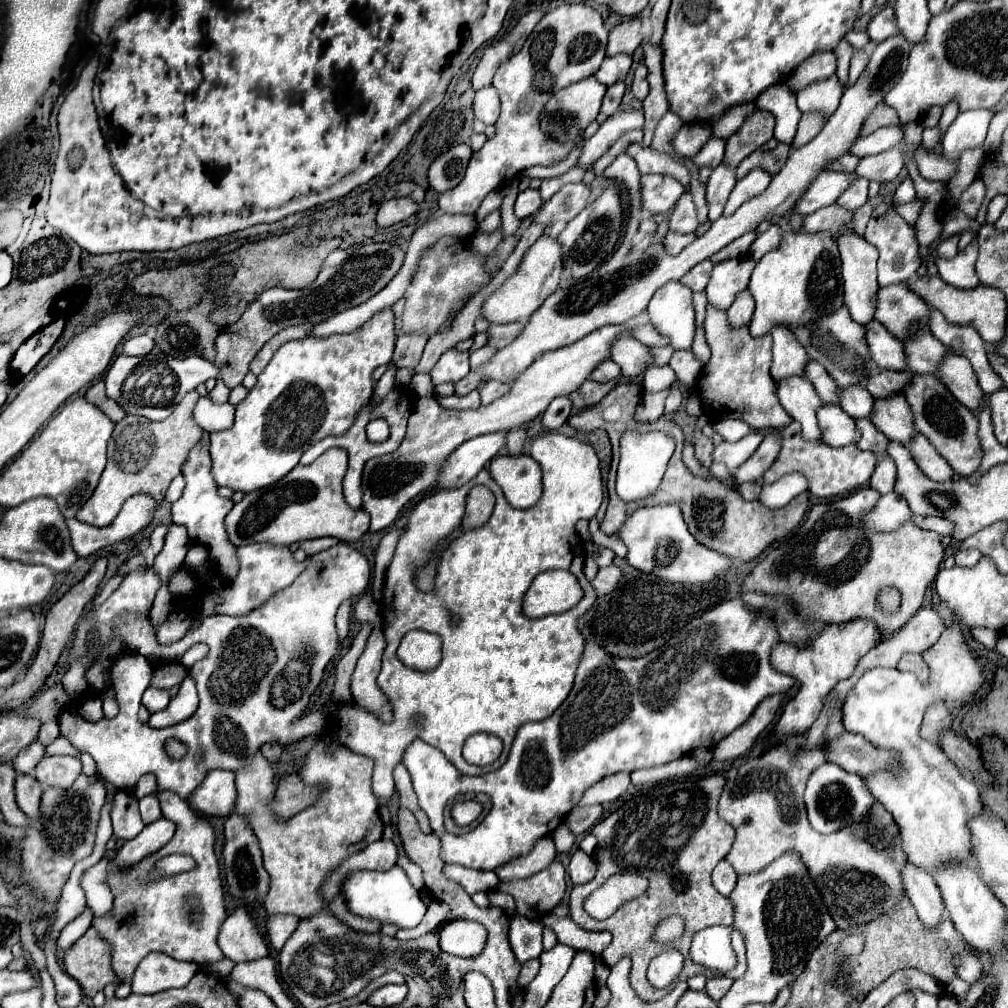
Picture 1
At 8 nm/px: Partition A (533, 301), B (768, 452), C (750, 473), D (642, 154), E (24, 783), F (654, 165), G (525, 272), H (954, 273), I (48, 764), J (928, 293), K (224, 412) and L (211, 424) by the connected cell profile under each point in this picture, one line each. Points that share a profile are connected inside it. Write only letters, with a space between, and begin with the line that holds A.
A G
B C
D F
E
H
I
J
K L

